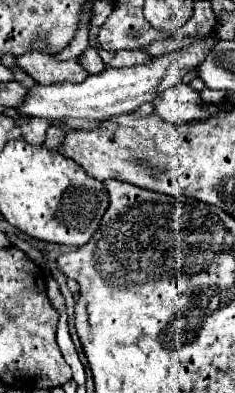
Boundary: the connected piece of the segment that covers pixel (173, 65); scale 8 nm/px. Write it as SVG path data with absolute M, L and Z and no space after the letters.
M211 36L203 42L195 42L189 48L165 54L155 58L151 64L145 66L133 66L133 68L107 68L105 72L97 76L87 76L85 82L71 84L71 82L61 82L61 84L51 84L51 86L35 86L29 90L25 96L23 106L17 110L25 116L37 116L45 120L61 120L61 118L111 118L117 114L127 114L133 112L137 106L151 102L159 92L175 86L179 78L185 74L193 72L195 66L209 54L213 44L217 44L219 38Z

